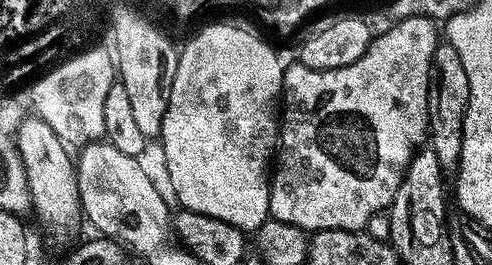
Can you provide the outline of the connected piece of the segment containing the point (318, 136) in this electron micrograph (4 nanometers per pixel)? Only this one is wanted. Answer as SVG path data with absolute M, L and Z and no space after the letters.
M406 16L393 22L382 36L374 35L363 58L351 66L326 72L311 70L300 62L286 67L279 147L269 186L272 219L294 224L309 234L328 228L360 232L374 214L388 209L414 152L431 132L431 69L438 43L439 28L434 21L426 16Z

